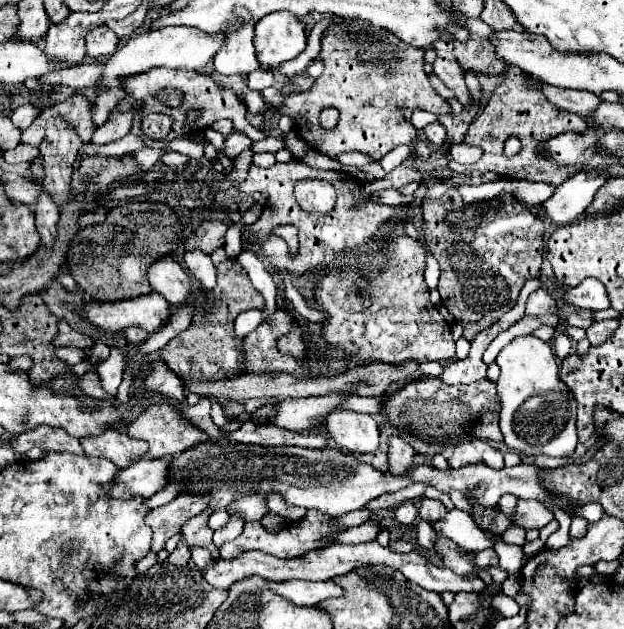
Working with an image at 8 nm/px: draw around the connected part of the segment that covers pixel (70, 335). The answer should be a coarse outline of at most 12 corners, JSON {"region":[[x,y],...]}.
{"region":[[64,320],[54,338],[56,346],[88,348],[97,338],[78,334]]}

